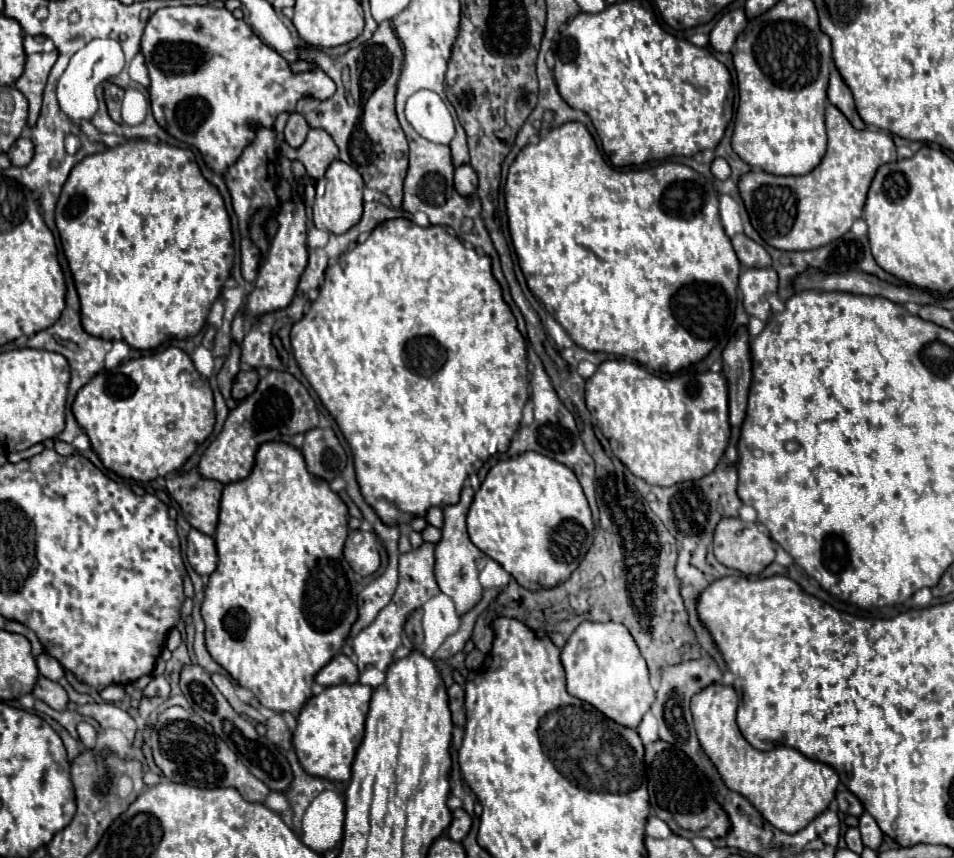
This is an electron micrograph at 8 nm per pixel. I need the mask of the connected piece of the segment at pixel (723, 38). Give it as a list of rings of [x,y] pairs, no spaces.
[[[742,8],[726,12],[710,32],[710,44],[714,46],[714,50],[730,52],[730,48],[734,46],[740,30],[744,30],[746,24],[748,24],[748,18],[746,18]]]

